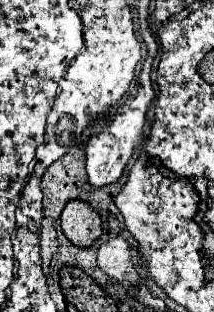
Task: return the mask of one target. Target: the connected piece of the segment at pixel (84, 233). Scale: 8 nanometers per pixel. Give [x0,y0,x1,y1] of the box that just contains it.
[60,200,102,246]

